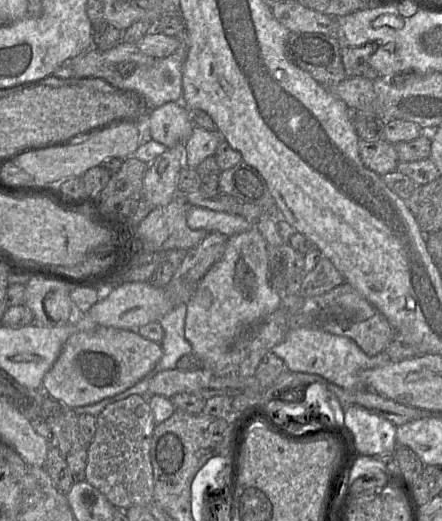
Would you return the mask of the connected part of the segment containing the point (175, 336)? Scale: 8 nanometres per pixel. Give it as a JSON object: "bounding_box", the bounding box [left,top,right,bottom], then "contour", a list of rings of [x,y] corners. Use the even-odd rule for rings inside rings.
{"bounding_box":[74,303,193,417],"contour":[[[181,303],[169,311],[159,321],[164,331],[164,337],[160,343],[163,356],[150,373],[127,390],[113,397],[105,398],[98,403],[74,408],[74,412],[78,416],[90,414],[97,417],[101,411],[111,403],[126,399],[131,395],[147,396],[149,383],[157,373],[175,369],[181,357],[193,353],[192,346],[185,338],[184,328],[186,315],[187,303]]]}

